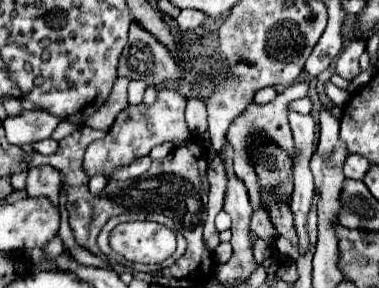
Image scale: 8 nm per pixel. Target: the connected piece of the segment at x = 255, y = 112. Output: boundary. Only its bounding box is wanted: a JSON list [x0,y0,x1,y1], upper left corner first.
[228,83,308,211]

